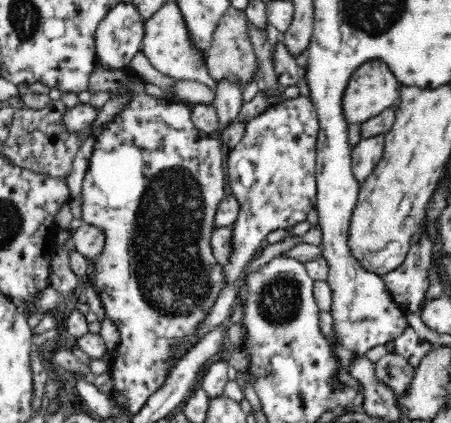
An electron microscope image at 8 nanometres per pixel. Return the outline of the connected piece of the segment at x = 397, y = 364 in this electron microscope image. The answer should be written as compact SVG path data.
M395 351L388 352L374 363L376 380L392 389L397 398L401 398L409 392L414 374L414 366Z

